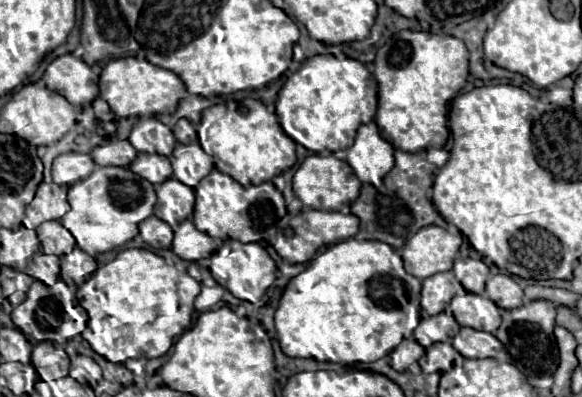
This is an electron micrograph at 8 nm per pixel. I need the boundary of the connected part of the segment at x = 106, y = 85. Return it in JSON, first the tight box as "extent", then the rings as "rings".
{"extent":[98,57,185,117],"rings":[[[123,57],[111,59],[103,71],[98,82],[99,95],[109,103],[111,111],[119,117],[141,117],[141,115],[161,115],[161,113],[175,113],[179,99],[185,93],[183,81],[167,69],[155,67],[149,61],[141,61],[137,57]]]}

